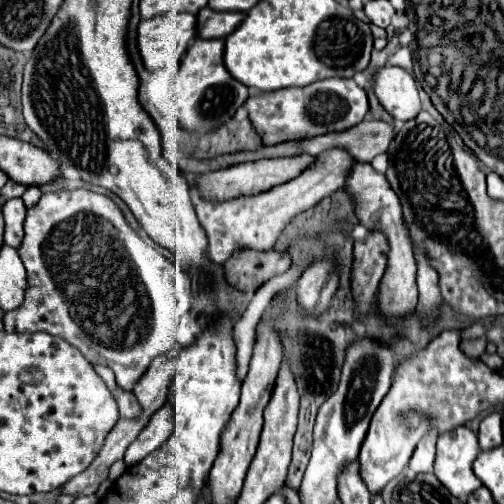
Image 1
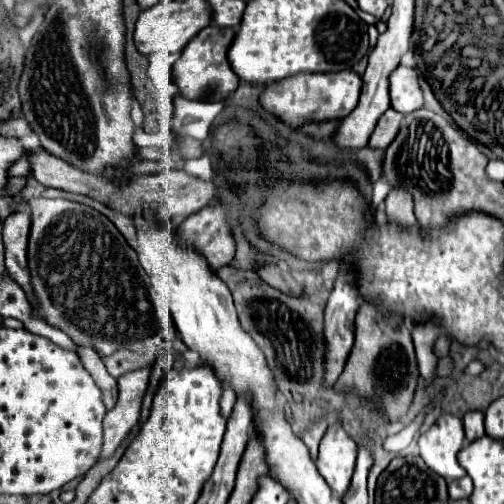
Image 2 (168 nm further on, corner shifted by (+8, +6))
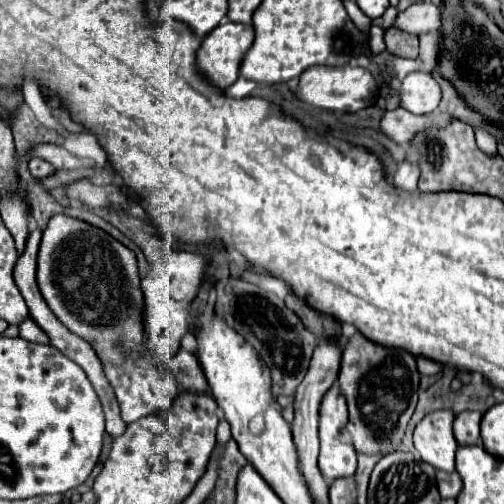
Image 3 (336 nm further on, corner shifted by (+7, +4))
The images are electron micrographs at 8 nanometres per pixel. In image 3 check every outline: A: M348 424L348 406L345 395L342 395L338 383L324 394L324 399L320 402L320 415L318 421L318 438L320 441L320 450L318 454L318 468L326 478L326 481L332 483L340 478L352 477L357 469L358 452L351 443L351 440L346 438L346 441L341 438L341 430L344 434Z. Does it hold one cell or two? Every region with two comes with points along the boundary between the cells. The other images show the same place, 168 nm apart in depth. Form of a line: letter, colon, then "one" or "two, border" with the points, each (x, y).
A: one

